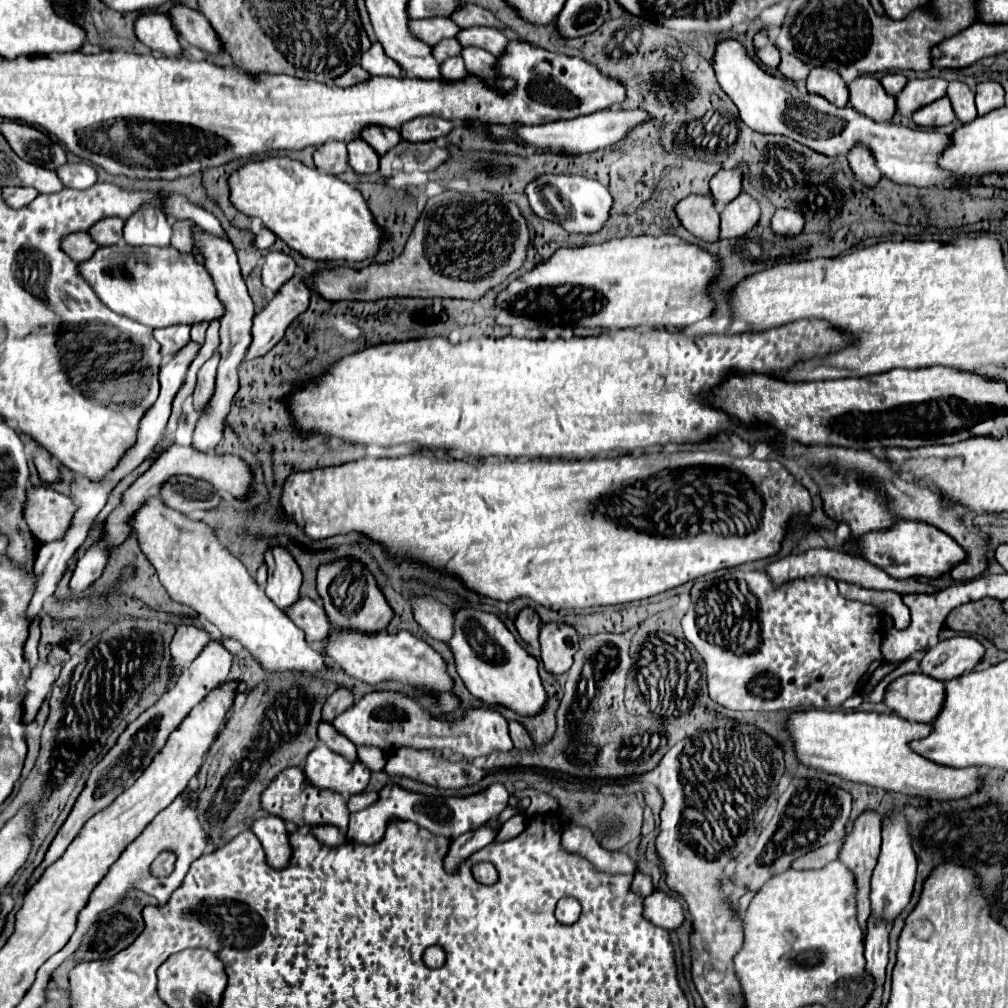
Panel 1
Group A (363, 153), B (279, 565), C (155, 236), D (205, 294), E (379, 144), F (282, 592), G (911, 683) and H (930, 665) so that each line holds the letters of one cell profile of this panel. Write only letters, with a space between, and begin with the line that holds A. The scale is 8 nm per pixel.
A
B F
C
D
E
G
H

